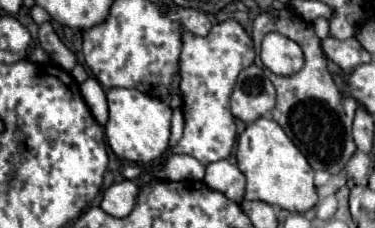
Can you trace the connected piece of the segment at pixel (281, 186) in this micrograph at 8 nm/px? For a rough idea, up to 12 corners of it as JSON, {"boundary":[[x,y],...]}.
{"boundary":[[271,118],[237,140],[245,200],[307,212],[313,168]]}

